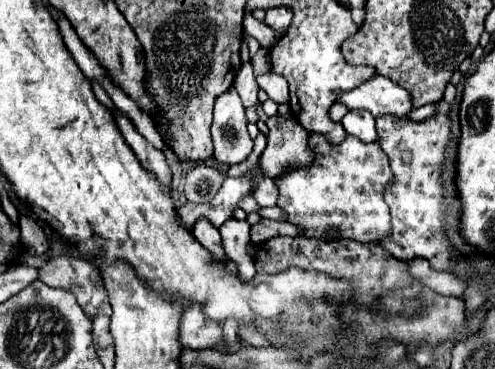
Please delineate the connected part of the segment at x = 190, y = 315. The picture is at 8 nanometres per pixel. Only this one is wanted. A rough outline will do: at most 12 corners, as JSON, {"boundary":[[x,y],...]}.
{"boundary":[[202,304],[184,310],[184,348],[204,350],[222,344],[222,326],[206,318]]}

